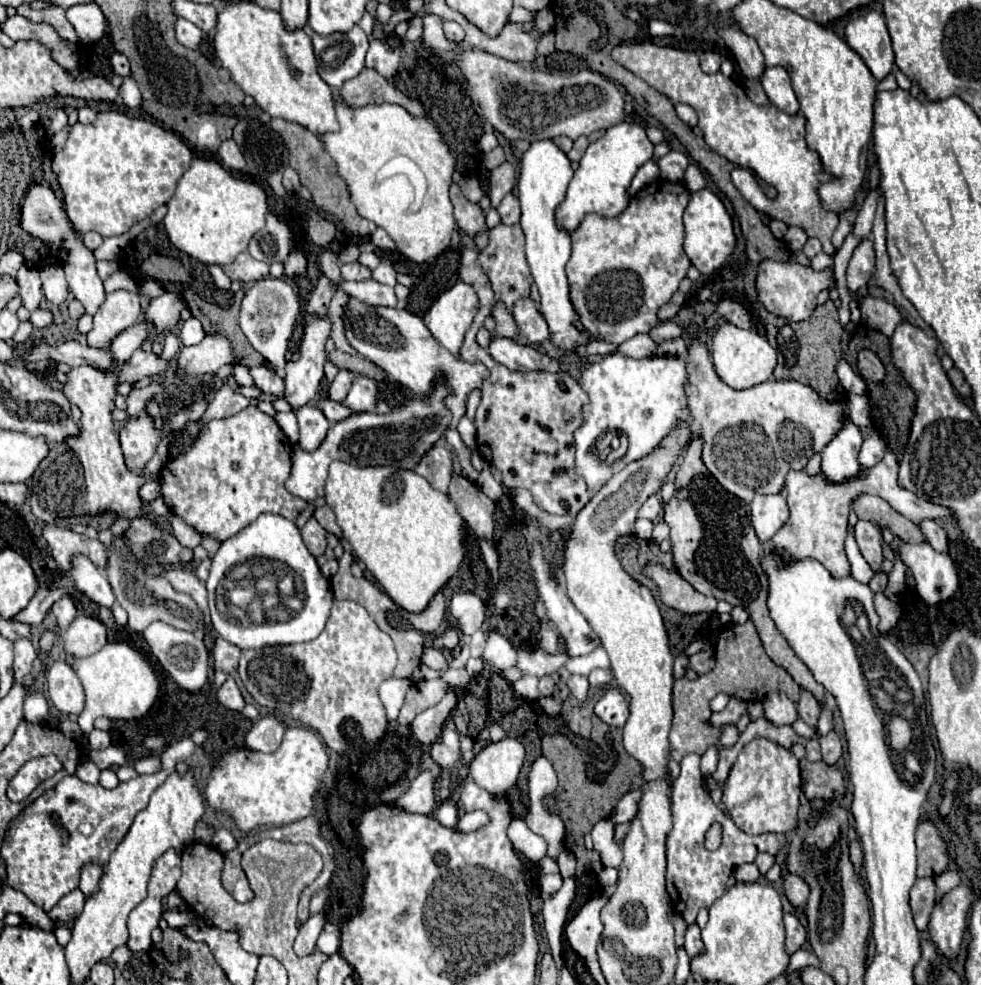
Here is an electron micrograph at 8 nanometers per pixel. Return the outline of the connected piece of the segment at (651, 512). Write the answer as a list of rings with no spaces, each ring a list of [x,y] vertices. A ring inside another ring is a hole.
[[[650,496],[644,502],[644,506],[640,508],[638,518],[646,518],[646,520],[652,520],[654,522],[658,518],[658,514],[660,514],[660,500],[658,500],[658,496]]]

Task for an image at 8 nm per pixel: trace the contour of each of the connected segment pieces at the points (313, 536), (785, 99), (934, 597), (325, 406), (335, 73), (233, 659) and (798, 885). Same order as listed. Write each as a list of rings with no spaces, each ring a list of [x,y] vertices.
[[[310,518],[300,532],[302,532],[302,540],[306,548],[310,550],[310,554],[316,558],[322,556],[326,550],[326,530],[314,518]]]
[[[766,68],[764,78],[762,78],[762,88],[768,96],[768,100],[780,108],[786,114],[796,114],[800,110],[798,98],[794,96],[790,76],[784,68]]]
[[[902,542],[896,554],[910,570],[916,592],[928,604],[938,604],[952,598],[958,590],[958,572],[946,552],[936,552],[930,544]]]
[[[320,398],[316,402],[316,406],[324,412],[324,416],[330,420],[330,422],[338,422],[338,420],[344,420],[352,414],[352,410],[348,410],[346,406],[342,406],[340,402],[334,402],[330,398]]]
[[[354,26],[344,34],[312,34],[312,42],[318,60],[318,74],[332,90],[340,90],[346,80],[358,76],[364,68],[368,36],[360,30],[360,26]]]
[[[216,638],[214,642],[214,648],[212,648],[212,658],[214,658],[214,668],[216,670],[222,670],[226,674],[230,674],[232,670],[238,668],[238,660],[240,660],[240,650],[226,642],[224,638]]]
[[[784,872],[784,894],[786,894],[788,902],[790,902],[796,910],[800,910],[800,912],[804,914],[810,888],[808,888],[808,884],[804,884],[804,880],[802,880],[800,876],[790,874],[790,872]]]

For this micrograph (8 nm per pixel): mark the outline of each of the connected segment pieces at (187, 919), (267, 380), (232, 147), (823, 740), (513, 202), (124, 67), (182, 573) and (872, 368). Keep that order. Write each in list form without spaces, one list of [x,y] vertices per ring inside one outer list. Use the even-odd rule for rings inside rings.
[[[166,910],[162,912],[162,918],[168,922],[170,928],[184,928],[186,924],[194,924],[196,922],[196,914],[192,914],[190,910],[184,910],[184,912],[172,912],[172,910]]]
[[[268,366],[250,368],[250,374],[254,378],[256,388],[260,388],[264,394],[268,394],[268,396],[280,396],[284,392],[284,380],[274,370],[270,370]]]
[[[226,140],[220,150],[218,150],[218,158],[222,162],[222,166],[226,170],[236,170],[236,172],[246,172],[246,162],[244,156],[240,154],[238,146],[234,140]]]
[[[830,730],[824,736],[818,736],[818,742],[820,742],[820,748],[822,748],[822,760],[826,764],[834,764],[842,756],[840,736],[834,730]]]
[[[508,194],[500,206],[498,206],[498,212],[502,216],[502,222],[504,224],[516,224],[520,220],[520,202],[514,194]]]
[[[118,52],[112,56],[112,68],[114,68],[114,72],[116,72],[118,76],[122,76],[122,78],[126,78],[126,76],[132,74],[132,72],[130,72],[130,64],[128,64],[128,58],[122,56],[122,54],[118,54]]]
[[[170,568],[164,572],[164,578],[174,586],[174,590],[192,596],[202,614],[208,612],[208,608],[206,608],[206,586],[202,580],[198,580],[198,576],[194,572],[184,570],[184,568]]]
[[[870,350],[860,352],[860,374],[864,380],[874,380],[874,382],[884,378],[884,366],[880,364],[874,352]]]

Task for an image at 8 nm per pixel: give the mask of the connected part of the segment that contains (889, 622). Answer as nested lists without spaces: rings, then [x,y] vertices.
[[[878,592],[874,596],[874,604],[876,604],[876,612],[880,616],[878,628],[880,628],[880,632],[888,632],[900,618],[900,606],[896,602],[888,600],[882,592]]]

